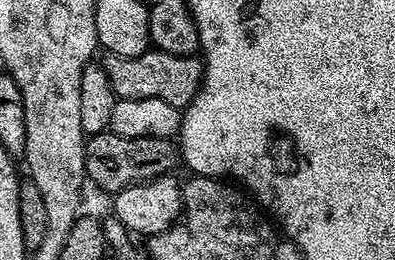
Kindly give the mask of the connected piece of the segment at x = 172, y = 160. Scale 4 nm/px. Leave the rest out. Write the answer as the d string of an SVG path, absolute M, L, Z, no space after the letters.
M107 132L91 134L85 139L85 143L86 177L100 189L107 190L107 195L110 196L141 182L167 177L180 166L179 147L168 138L129 138L123 134Z

